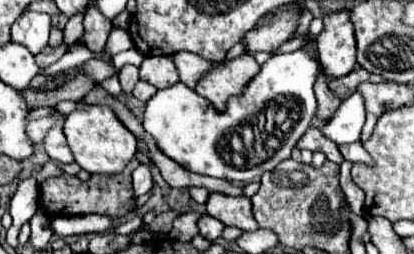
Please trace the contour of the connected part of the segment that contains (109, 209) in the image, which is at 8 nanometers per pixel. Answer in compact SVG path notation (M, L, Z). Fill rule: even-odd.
M133 159L133 161L127 163L123 173L93 175L89 181L79 181L77 177L71 177L71 175L63 175L63 177L57 177L57 179L47 179L41 187L41 205L53 217L89 215L89 213L107 215L107 217L115 217L115 219L125 217L129 211L133 211L137 207L133 185L131 185L131 173L137 165L139 165L139 161Z

